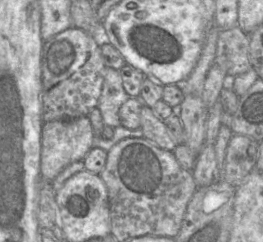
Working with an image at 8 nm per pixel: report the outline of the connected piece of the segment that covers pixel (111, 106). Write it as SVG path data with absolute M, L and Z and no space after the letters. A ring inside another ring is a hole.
M106 67L103 77L102 91L97 107L100 110L103 123L106 126L116 128L121 126L119 109L130 96L123 88L120 70Z

